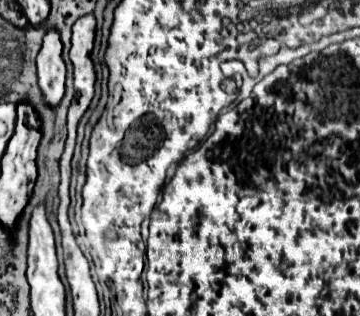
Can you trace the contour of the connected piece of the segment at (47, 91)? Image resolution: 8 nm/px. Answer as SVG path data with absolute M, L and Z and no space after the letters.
M47 31L43 47L37 55L37 83L43 93L45 105L57 107L65 93L65 63L61 57L63 45L57 31Z

